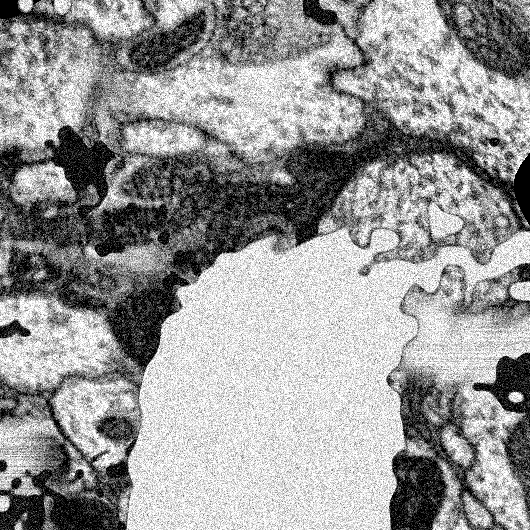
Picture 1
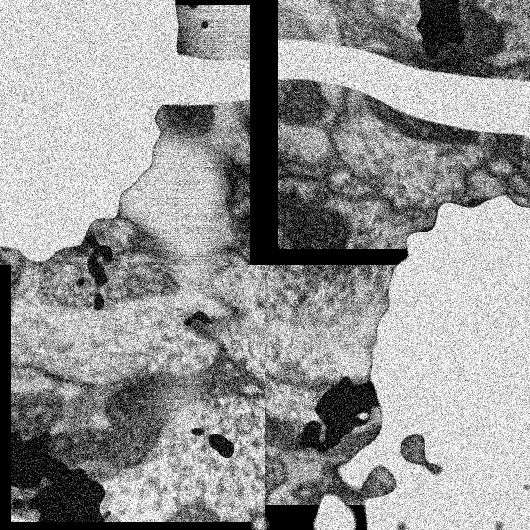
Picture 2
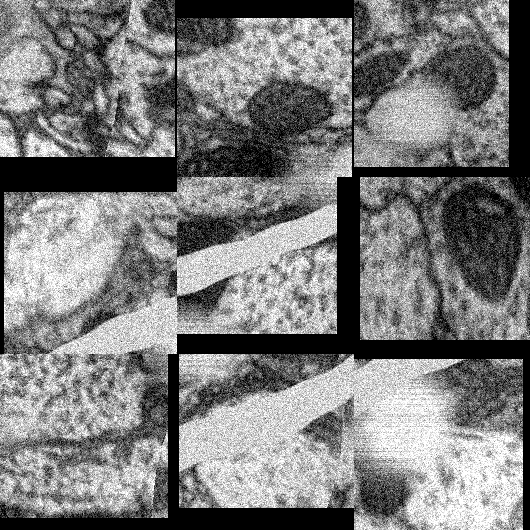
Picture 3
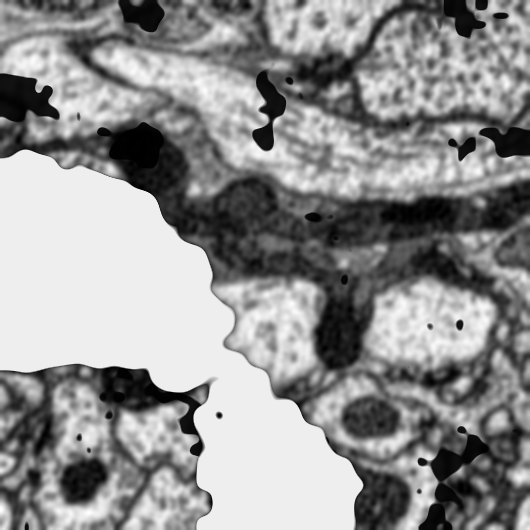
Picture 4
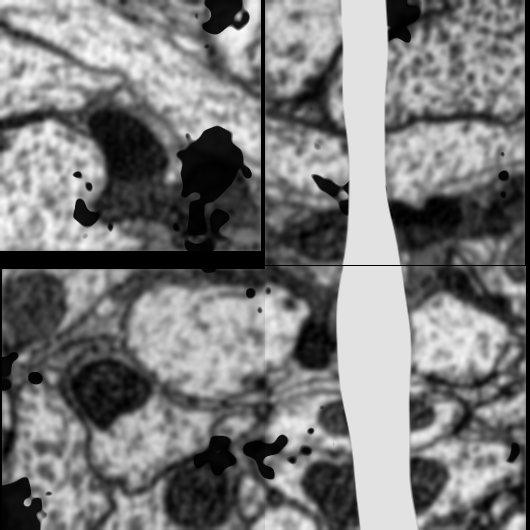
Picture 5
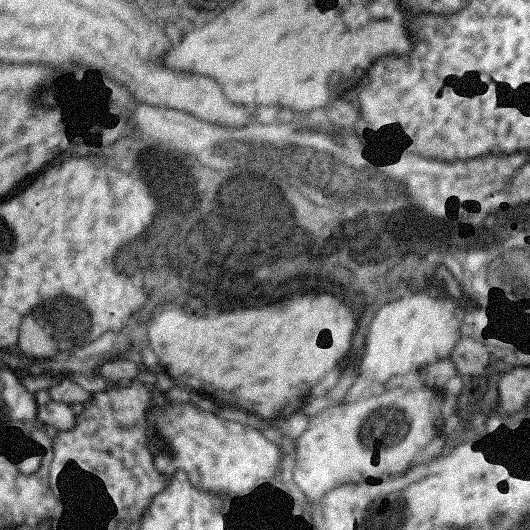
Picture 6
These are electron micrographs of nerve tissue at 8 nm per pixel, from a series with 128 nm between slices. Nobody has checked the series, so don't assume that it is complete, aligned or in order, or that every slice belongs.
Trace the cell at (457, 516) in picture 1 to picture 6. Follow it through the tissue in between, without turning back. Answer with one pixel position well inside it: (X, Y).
(103, 467)

